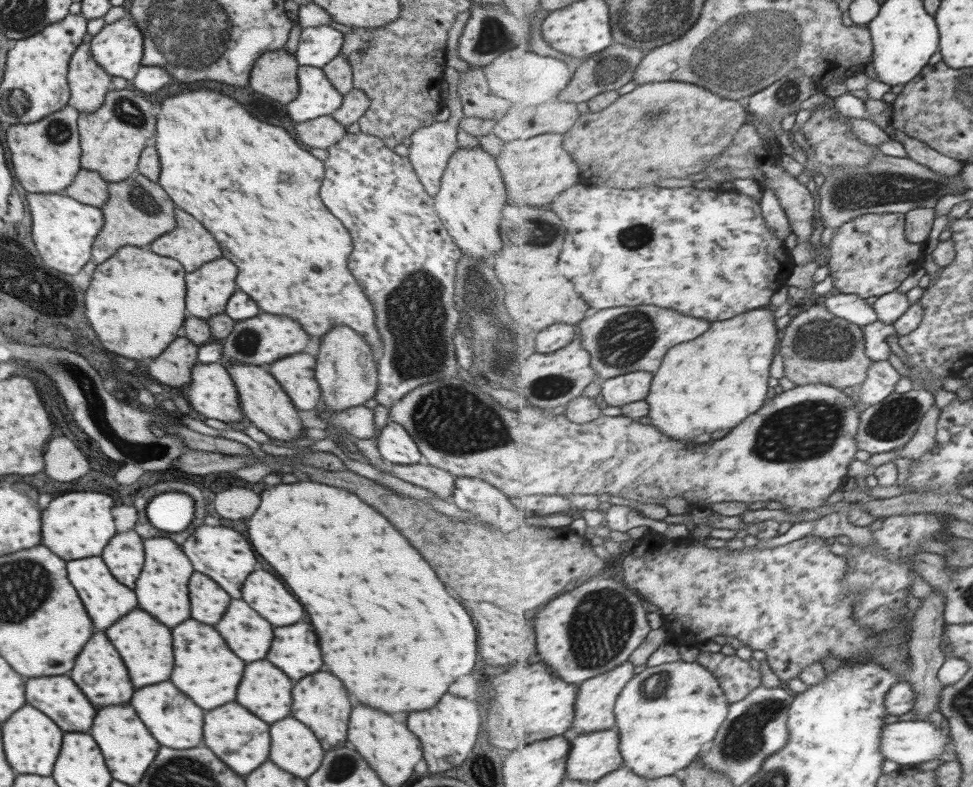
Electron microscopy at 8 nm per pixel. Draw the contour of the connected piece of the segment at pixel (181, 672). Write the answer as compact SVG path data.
M185 620L181 626L171 630L173 636L173 672L171 682L185 696L189 696L199 708L211 710L225 702L235 700L235 690L241 680L243 662L229 652L223 638L213 630L213 626L205 626L195 620Z

